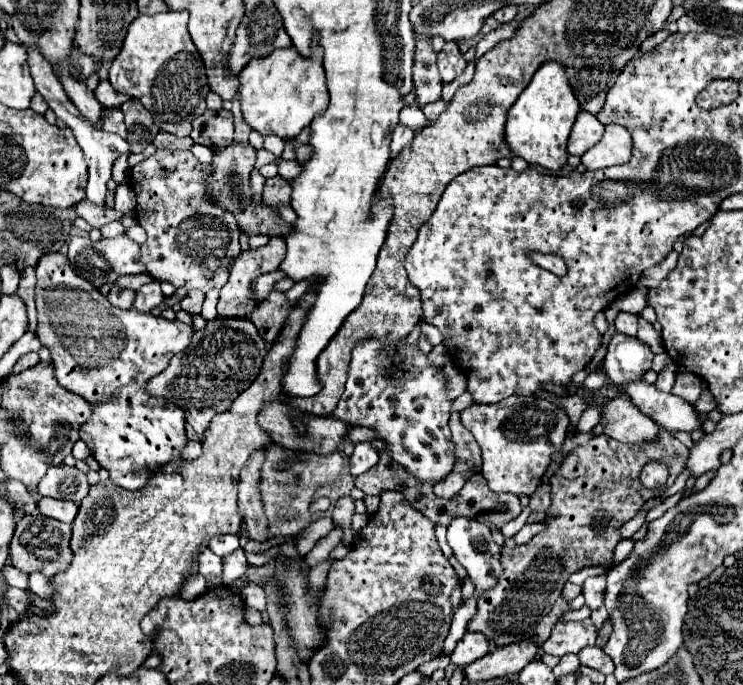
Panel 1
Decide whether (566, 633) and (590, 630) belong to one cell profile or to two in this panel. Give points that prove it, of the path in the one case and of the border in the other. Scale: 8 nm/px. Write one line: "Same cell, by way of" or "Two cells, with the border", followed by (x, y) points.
Same cell, by way of (585, 635)

